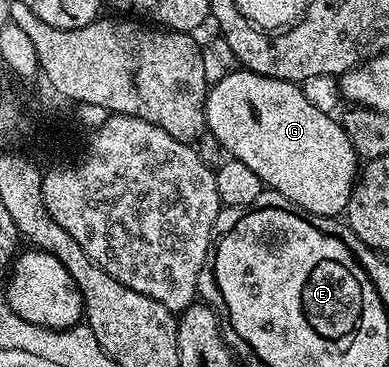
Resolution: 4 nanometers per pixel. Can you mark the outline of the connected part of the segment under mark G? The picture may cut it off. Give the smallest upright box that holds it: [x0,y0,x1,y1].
[205,68,359,218]

